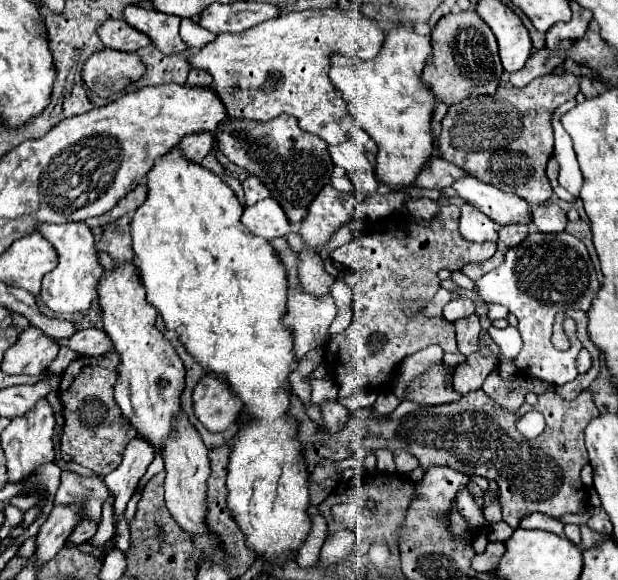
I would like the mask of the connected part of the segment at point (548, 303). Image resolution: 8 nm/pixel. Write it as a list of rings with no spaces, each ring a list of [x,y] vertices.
[[[529,233],[529,237],[517,247],[509,249],[505,261],[475,281],[479,295],[477,315],[485,315],[485,303],[501,303],[519,319],[519,333],[523,337],[523,351],[517,355],[515,365],[523,375],[543,379],[551,385],[565,385],[579,373],[573,353],[555,351],[551,343],[553,319],[557,311],[581,309],[587,311],[595,291],[599,291],[597,273],[589,259],[585,245],[569,233]]]

